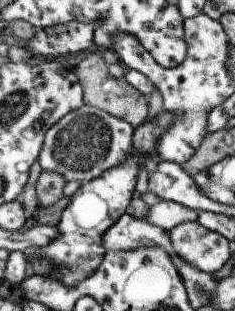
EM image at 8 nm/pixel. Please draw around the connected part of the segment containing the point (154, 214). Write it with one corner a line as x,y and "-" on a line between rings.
169,200
150,207
146,221
169,231
183,222
197,222
199,211

